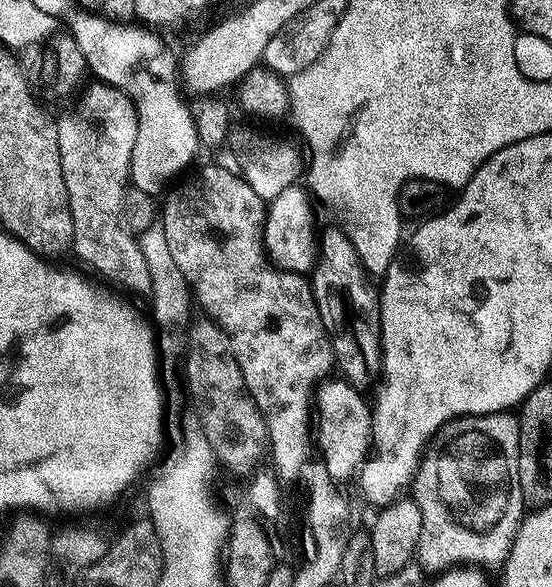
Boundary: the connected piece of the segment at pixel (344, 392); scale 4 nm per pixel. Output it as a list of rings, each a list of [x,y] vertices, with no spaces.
[[[326,378],[315,387],[315,447],[325,458],[333,479],[349,479],[358,474],[371,451],[373,417],[370,404],[360,390],[344,378]]]

